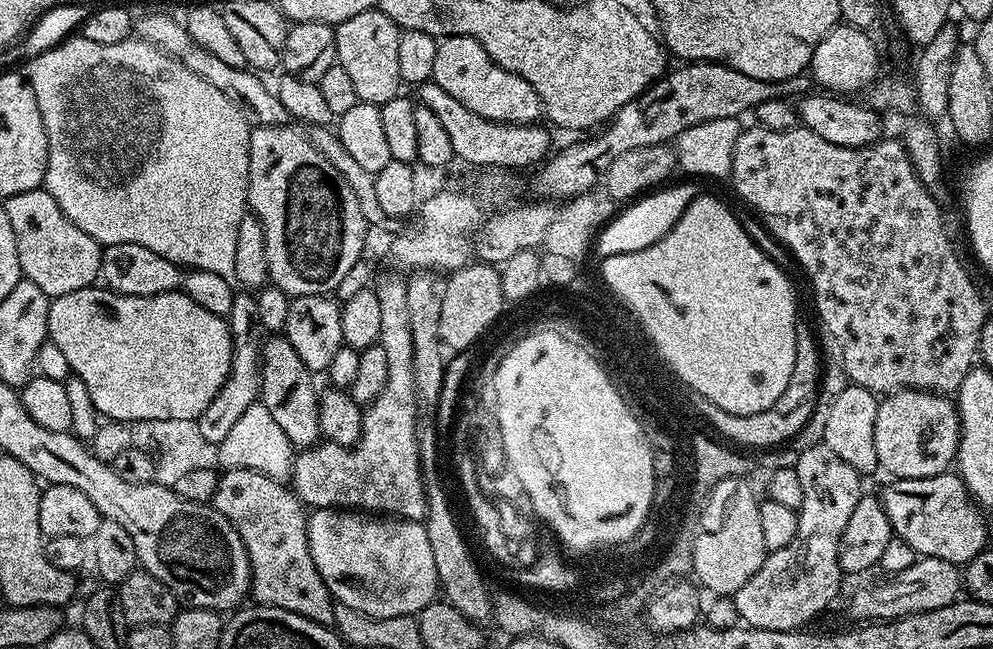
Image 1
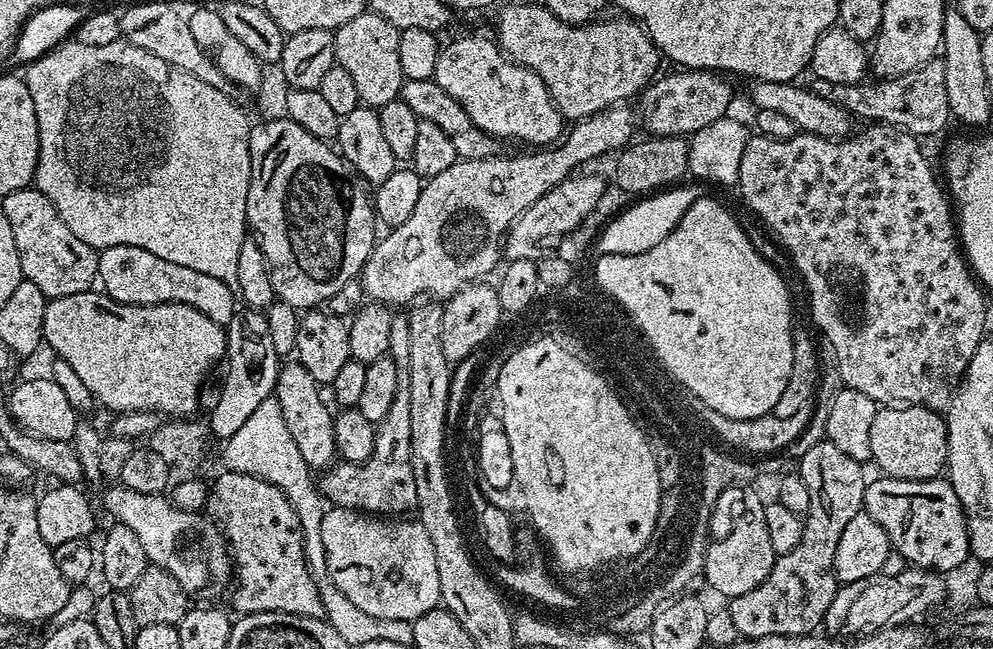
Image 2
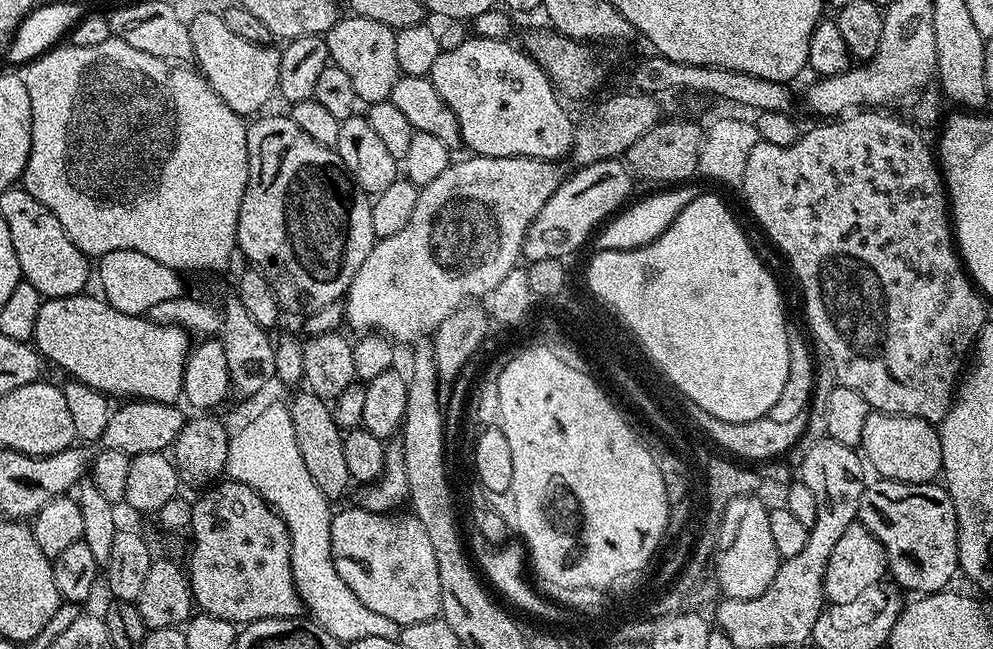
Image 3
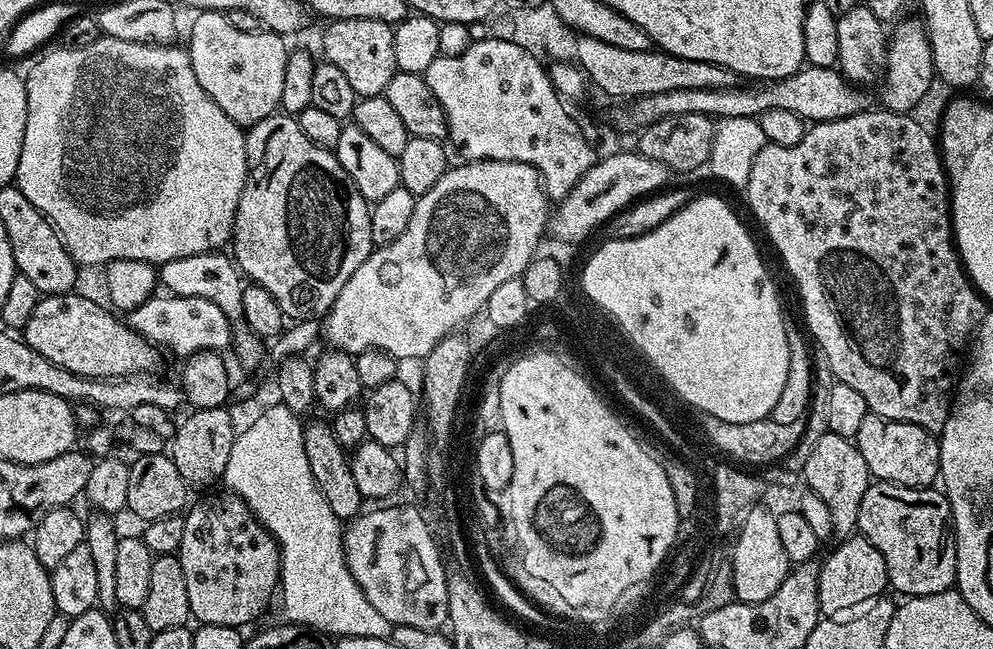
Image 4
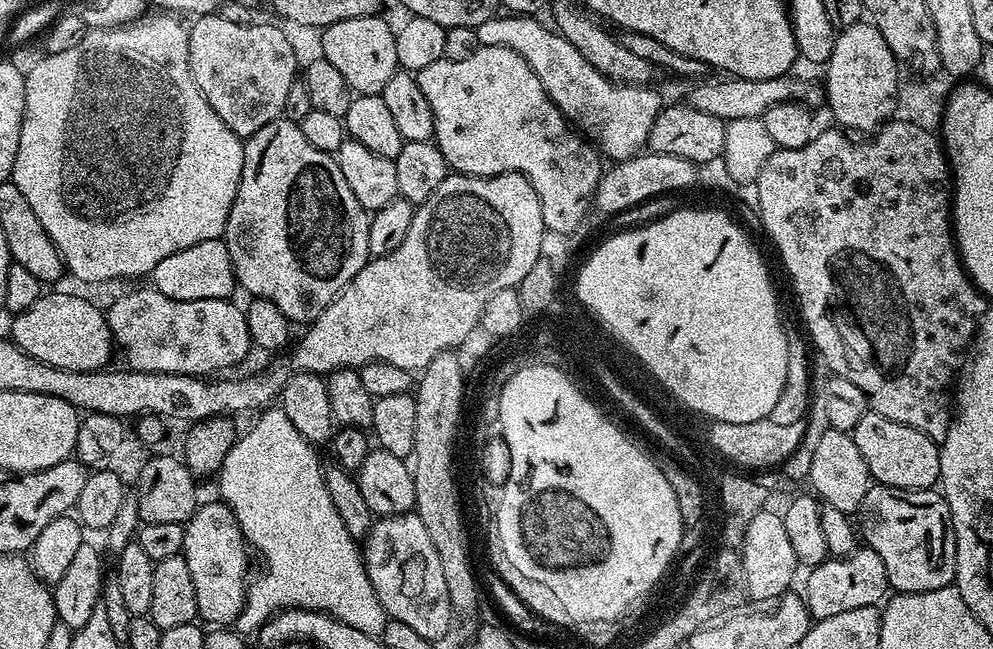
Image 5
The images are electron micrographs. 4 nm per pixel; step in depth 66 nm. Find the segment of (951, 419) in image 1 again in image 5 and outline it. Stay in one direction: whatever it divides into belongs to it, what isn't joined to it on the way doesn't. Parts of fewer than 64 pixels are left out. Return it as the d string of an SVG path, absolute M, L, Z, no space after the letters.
M871 410L865 412L851 433L862 458L866 458L869 477L876 484L884 484L887 488L928 490L939 481L940 444L926 434Z

